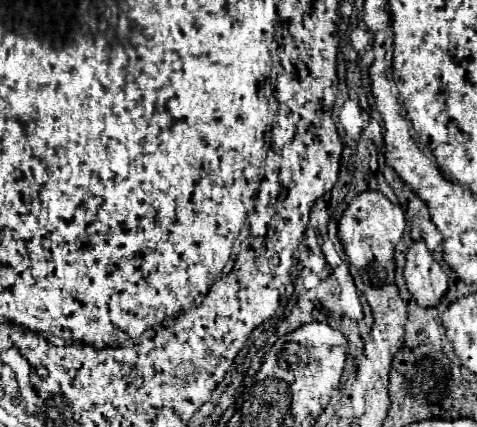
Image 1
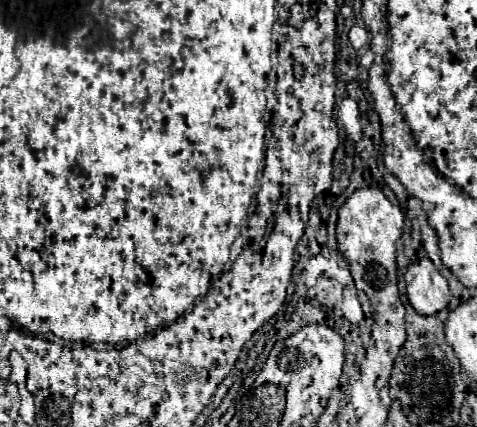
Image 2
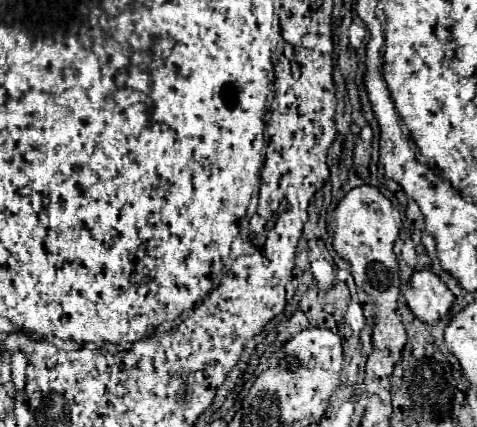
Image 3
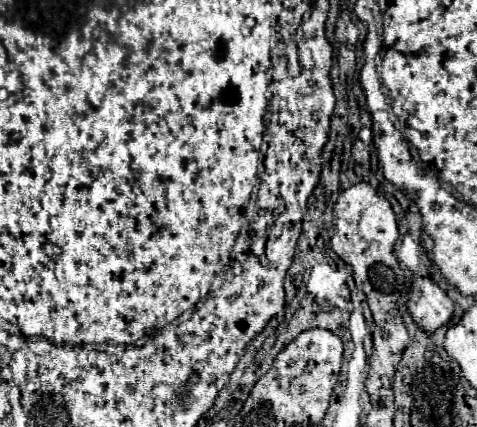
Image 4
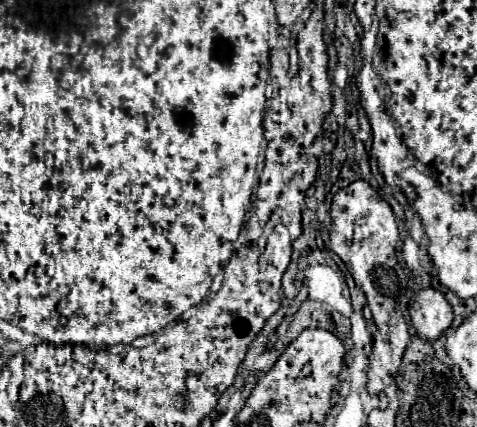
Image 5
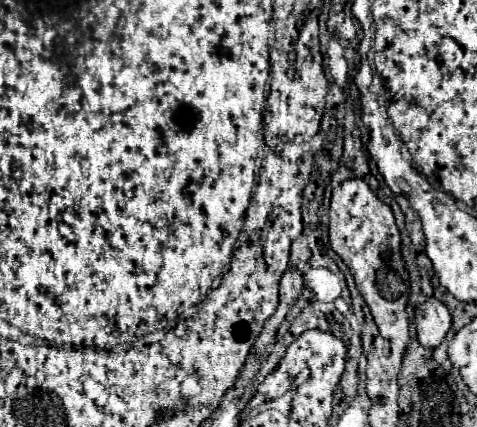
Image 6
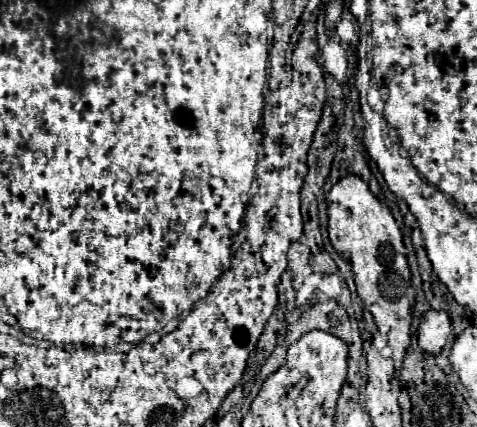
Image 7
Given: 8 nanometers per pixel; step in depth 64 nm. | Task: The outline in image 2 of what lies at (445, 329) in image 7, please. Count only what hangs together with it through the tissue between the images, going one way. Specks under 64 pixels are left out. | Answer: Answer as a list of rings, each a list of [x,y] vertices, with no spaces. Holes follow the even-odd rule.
[[[428,256],[412,260],[404,274],[404,280],[408,300],[418,314],[434,316],[450,302],[448,282]]]

